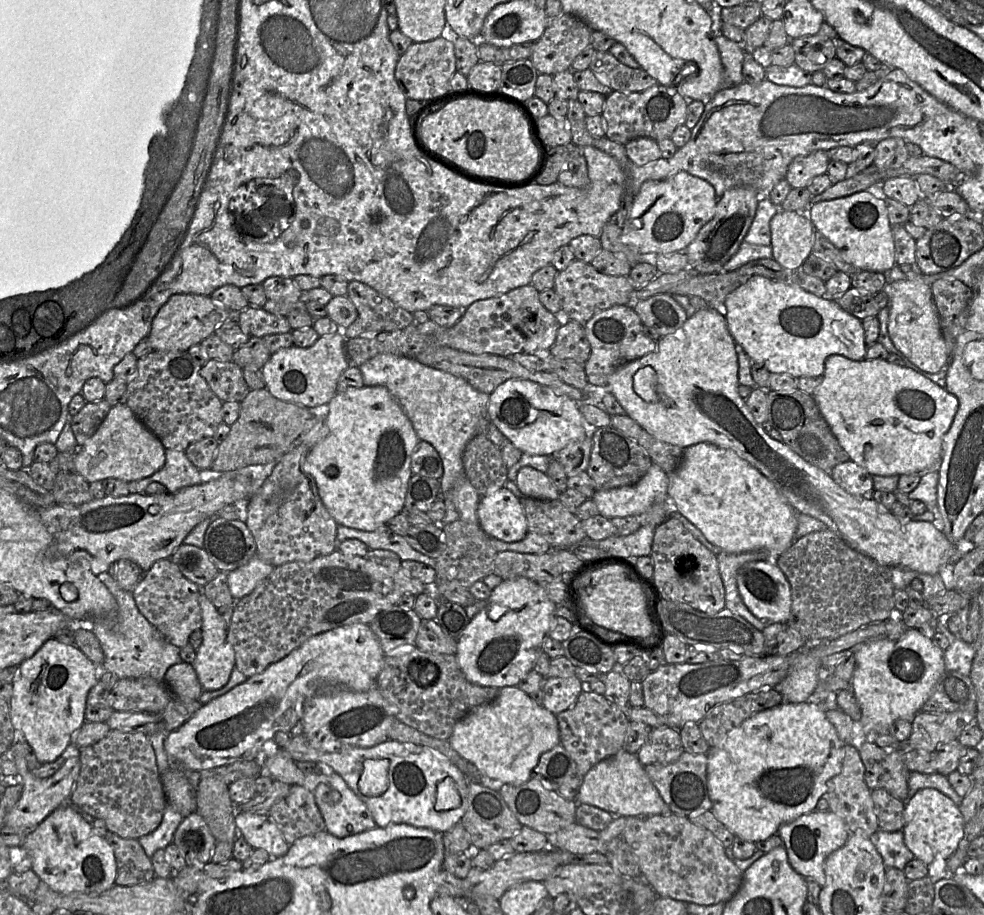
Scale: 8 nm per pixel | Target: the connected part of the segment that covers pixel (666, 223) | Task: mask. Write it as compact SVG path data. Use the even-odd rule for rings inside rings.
M685 171L663 180L647 180L641 185L633 200L630 213L622 228L622 241L636 248L640 254L658 255L686 249L700 229L715 215L718 199L712 184Z

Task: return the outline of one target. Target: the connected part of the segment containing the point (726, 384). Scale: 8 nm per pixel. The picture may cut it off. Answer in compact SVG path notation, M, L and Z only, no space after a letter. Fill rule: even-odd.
M713 308L697 310L674 333L660 337L657 349L627 363L616 370L608 381L608 390L616 397L626 414L660 441L687 448L700 442L733 450L766 478L772 481L780 494L795 509L822 521L827 529L836 533L854 550L888 567L899 566L919 573L939 574L941 567L952 560L955 546L944 533L928 521L903 521L869 497L856 496L843 490L820 468L808 463L783 442L772 439L758 424L745 400L738 394L738 359L735 341L725 317ZM644 367L652 367L657 374L659 400L654 403L643 400L633 388L635 373Z

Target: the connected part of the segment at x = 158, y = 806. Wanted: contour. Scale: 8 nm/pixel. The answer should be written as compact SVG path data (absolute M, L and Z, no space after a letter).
M111 730L104 738L80 749L80 772L68 803L73 803L94 818L106 822L107 829L122 838L138 839L154 831L166 808L161 774L149 737L140 732Z

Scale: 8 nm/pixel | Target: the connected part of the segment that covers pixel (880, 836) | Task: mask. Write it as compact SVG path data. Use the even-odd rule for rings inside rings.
M878 829L870 840L882 856L886 868L904 870L906 864L914 858L914 854L904 843L902 830L886 832Z

